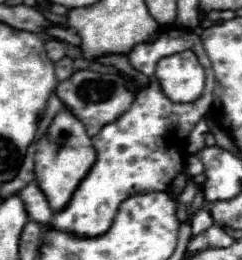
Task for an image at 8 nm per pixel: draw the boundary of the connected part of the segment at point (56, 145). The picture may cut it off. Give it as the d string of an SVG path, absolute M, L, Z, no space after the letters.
M61 110L53 118L45 136L37 142L37 152L35 152L35 180L39 182L39 188L43 190L43 194L47 194L47 200L51 202L51 208L55 212L67 206L67 202L71 200L71 194L75 192L79 182L85 178L93 162L95 162L95 150L93 150L91 138L85 132L85 126L73 114L67 114L67 110Z

